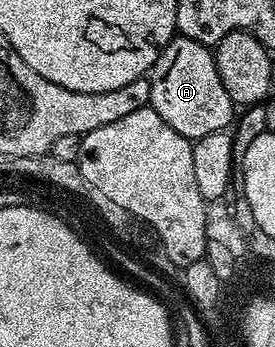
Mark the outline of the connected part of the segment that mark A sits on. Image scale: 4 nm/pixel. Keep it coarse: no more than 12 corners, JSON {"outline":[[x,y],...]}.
{"outline":[[175,35],[149,107],[185,140],[225,132],[236,105],[213,51]]}

